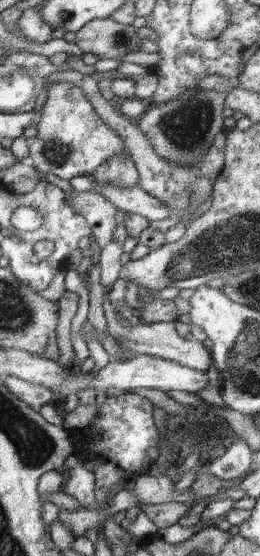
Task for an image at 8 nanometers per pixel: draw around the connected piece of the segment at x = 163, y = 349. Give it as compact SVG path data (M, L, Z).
M105 294L102 305L108 326L108 335L116 338L120 347L130 349L135 355L149 355L150 357L168 360L202 372L205 372L212 365L210 350L200 342L185 340L185 338L179 336L175 330L175 323L160 322L148 324L147 322L146 325L124 328L116 320L113 294Z

